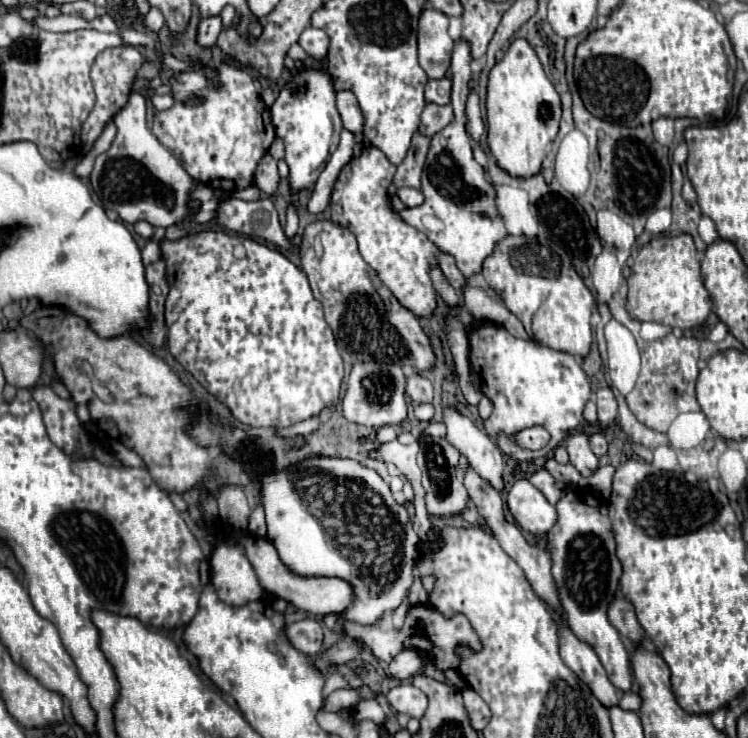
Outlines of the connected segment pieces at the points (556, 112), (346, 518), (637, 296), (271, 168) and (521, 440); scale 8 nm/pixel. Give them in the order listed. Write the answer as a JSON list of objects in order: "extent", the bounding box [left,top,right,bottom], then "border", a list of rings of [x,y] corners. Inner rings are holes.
[{"extent":[486,39,561,177],"border":[[[515,39],[509,49],[505,51],[503,59],[495,63],[495,67],[489,73],[489,85],[487,85],[486,97],[486,129],[487,141],[491,147],[491,153],[495,155],[499,167],[509,171],[513,177],[529,177],[539,173],[541,161],[545,157],[547,145],[555,139],[557,129],[561,121],[561,101],[559,93],[555,91],[553,83],[547,79],[543,65],[529,45],[527,39]]]},{"extent":[261,457,419,625],"border":[[[317,457],[317,459],[307,459],[307,461],[303,461],[303,463],[295,465],[295,467],[291,467],[289,471],[263,475],[261,481],[263,481],[261,501],[263,501],[263,507],[265,507],[265,515],[267,515],[267,539],[275,545],[275,549],[277,549],[281,561],[283,561],[293,573],[305,575],[305,577],[341,577],[341,579],[345,579],[345,581],[349,581],[349,583],[353,585],[355,597],[353,597],[353,605],[343,613],[345,619],[357,621],[357,623],[361,623],[361,625],[369,625],[369,623],[377,621],[379,617],[383,617],[387,611],[393,611],[393,609],[401,603],[401,599],[409,593],[409,587],[411,587],[415,563],[417,563],[417,557],[419,557],[419,549],[417,549],[419,537],[417,537],[417,533],[413,531],[413,525],[411,525],[409,513],[407,513],[407,507],[393,501],[387,483],[385,483],[373,469],[363,467],[361,463],[351,461],[351,459]]]},{"extent":[627,235,712,329],"border":[[[690,235],[653,237],[639,249],[627,279],[627,313],[637,321],[655,321],[667,327],[691,329],[701,325],[712,311],[712,301],[703,287],[699,259]]]},{"extent":[255,153,279,195],"border":[[[267,153],[267,155],[259,161],[259,165],[257,165],[255,185],[257,185],[263,193],[267,193],[267,195],[275,193],[275,191],[277,191],[277,187],[279,187],[277,161],[275,161],[275,159],[271,159],[271,157],[269,157],[269,153]]]},{"extent":[515,427,549,449],"border":[[[531,427],[531,429],[523,429],[515,435],[515,441],[527,449],[541,449],[547,441],[549,441],[549,433],[543,427]]]}]

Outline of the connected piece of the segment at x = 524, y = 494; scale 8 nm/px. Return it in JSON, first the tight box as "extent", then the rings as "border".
{"extent":[507,479,557,537],"border":[[[519,479],[513,483],[507,505],[515,523],[525,533],[535,537],[543,537],[545,533],[549,533],[549,529],[557,521],[555,507],[529,479]]]}

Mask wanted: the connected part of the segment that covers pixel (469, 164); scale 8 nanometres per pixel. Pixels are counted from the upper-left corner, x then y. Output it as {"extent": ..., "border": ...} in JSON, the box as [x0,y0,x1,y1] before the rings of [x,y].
{"extent":[399,39,509,279],"border":[[[457,39],[451,63],[451,105],[455,109],[455,119],[431,139],[431,149],[421,177],[421,191],[425,195],[425,203],[413,209],[403,209],[399,213],[409,225],[425,233],[443,251],[451,253],[465,279],[481,273],[485,257],[489,257],[495,245],[509,235],[503,217],[495,205],[495,187],[485,179],[483,167],[473,159],[471,139],[465,133],[465,101],[469,95],[469,79],[471,45],[465,39]]]}

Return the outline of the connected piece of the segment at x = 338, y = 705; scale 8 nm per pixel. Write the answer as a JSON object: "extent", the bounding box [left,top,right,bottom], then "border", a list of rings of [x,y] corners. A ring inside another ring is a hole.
{"extent":[323,687,373,711],"border":[[[361,687],[361,689],[339,689],[339,691],[333,691],[323,709],[325,711],[339,711],[339,709],[353,709],[359,701],[359,697],[373,697],[373,693],[367,689],[367,687]]]}

